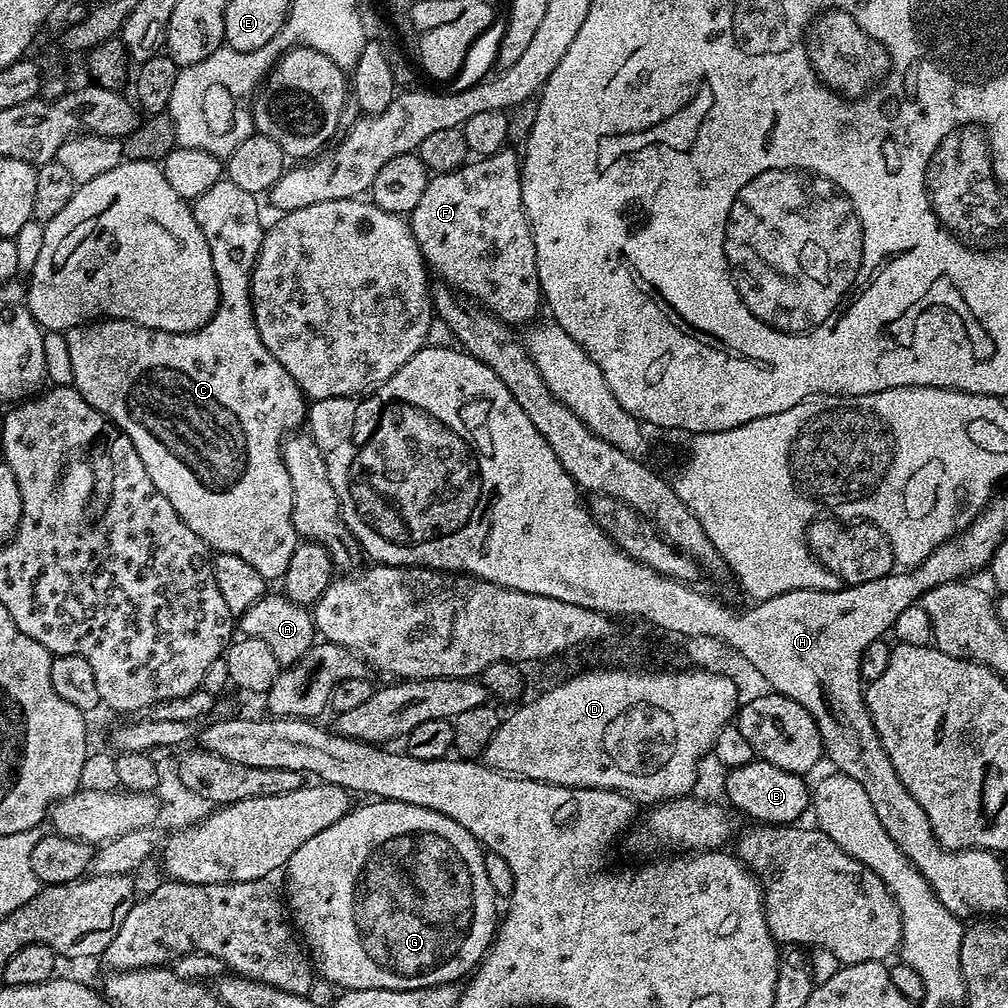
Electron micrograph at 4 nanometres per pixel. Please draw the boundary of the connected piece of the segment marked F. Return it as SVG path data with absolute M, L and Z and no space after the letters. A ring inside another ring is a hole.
M501 150L493 156L473 159L452 172L433 175L422 198L418 198L418 206L414 206L410 213L410 227L420 253L424 255L425 265L435 275L437 272L440 275L437 277L443 283L457 293L465 292L469 301L479 302L492 315L517 326L527 325L533 319L531 316L542 308L542 293L532 228L528 225L528 215L524 212L522 202L522 160L517 153L515 156L508 151Z

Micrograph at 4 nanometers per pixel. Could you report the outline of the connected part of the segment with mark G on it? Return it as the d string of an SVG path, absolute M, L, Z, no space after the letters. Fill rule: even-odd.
M376 798L371 802L360 803L349 808L345 816L338 818L338 822L334 822L334 826L326 826L326 830L322 830L322 834L314 834L314 838L310 838L310 842L302 842L302 846L298 846L298 850L294 850L294 854L286 865L286 873L288 872L286 908L290 913L290 920L294 925L295 931L302 937L303 943L310 953L310 959L314 965L315 971L319 973L319 975L321 972L330 983L337 984L337 989L340 990L347 990L349 988L353 988L354 990L370 990L371 988L381 988L382 990L418 990L426 986L455 984L461 981L463 979L461 977L464 975L464 977L467 977L469 973L480 964L484 956L487 955L489 948L492 947L492 942L498 927L498 912L496 916L496 903L498 903L498 897L494 889L490 886L490 878L486 878L486 866L484 865L485 849L482 847L479 840L475 840L475 838L473 838L473 836L471 836L462 826L458 826L458 822L454 822L454 818L446 818L446 814L438 814L434 810L426 810L422 806L410 806L406 802L398 802L397 800L382 800Z

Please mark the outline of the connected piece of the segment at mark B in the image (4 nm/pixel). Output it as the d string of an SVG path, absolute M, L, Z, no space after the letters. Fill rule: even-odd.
M754 758L746 762L746 766L727 769L728 777L724 780L723 799L737 813L749 816L749 821L761 824L774 824L777 826L792 826L803 812L807 813L810 808L810 788L804 785L803 775L781 770L779 766L770 766L770 762Z

